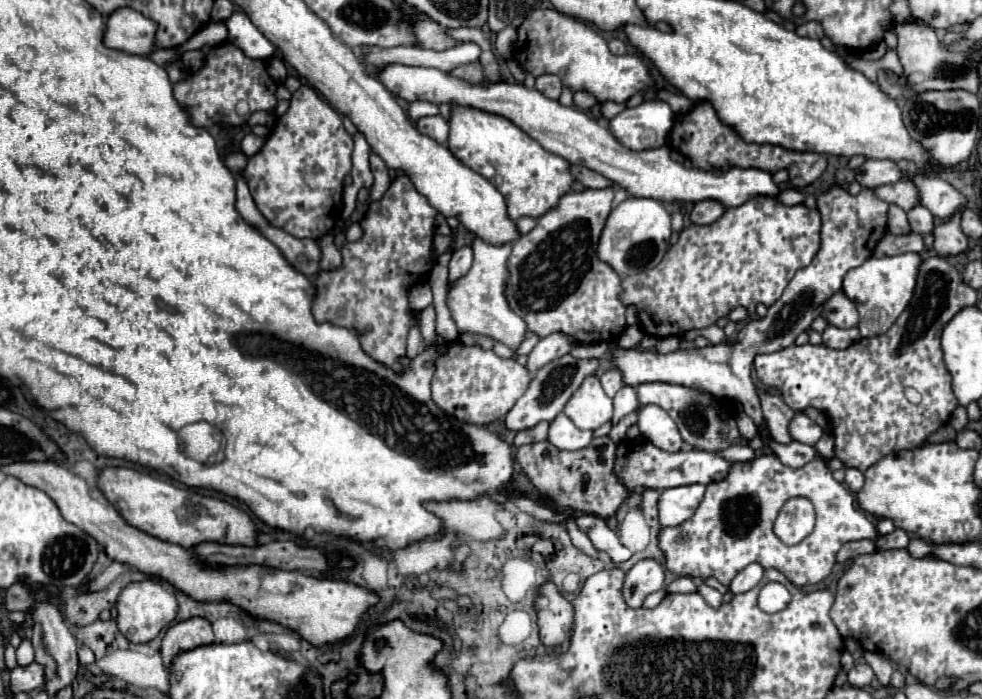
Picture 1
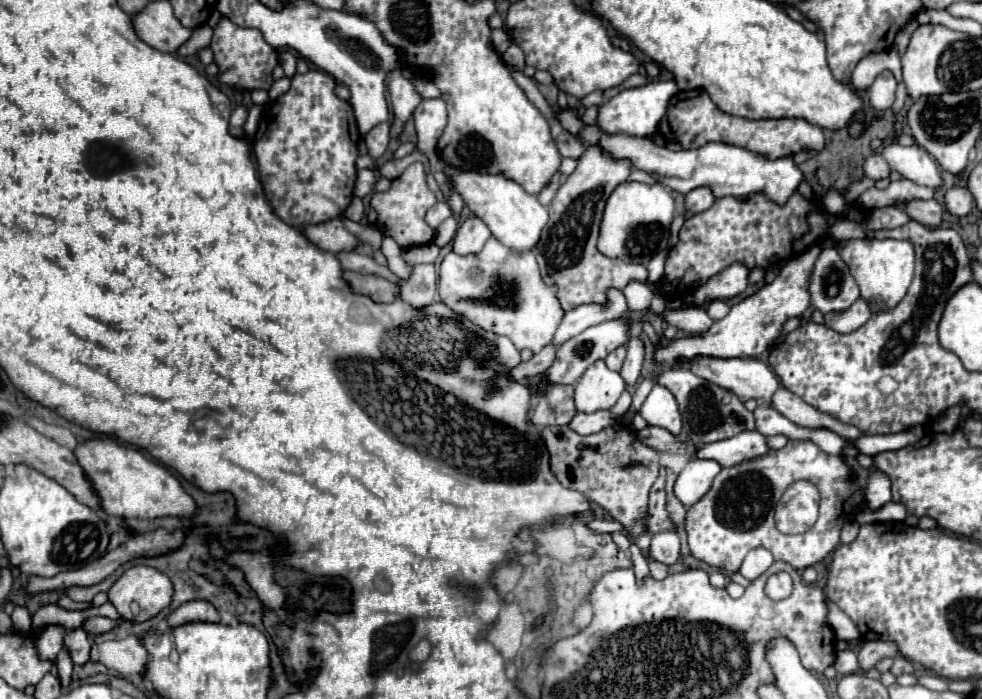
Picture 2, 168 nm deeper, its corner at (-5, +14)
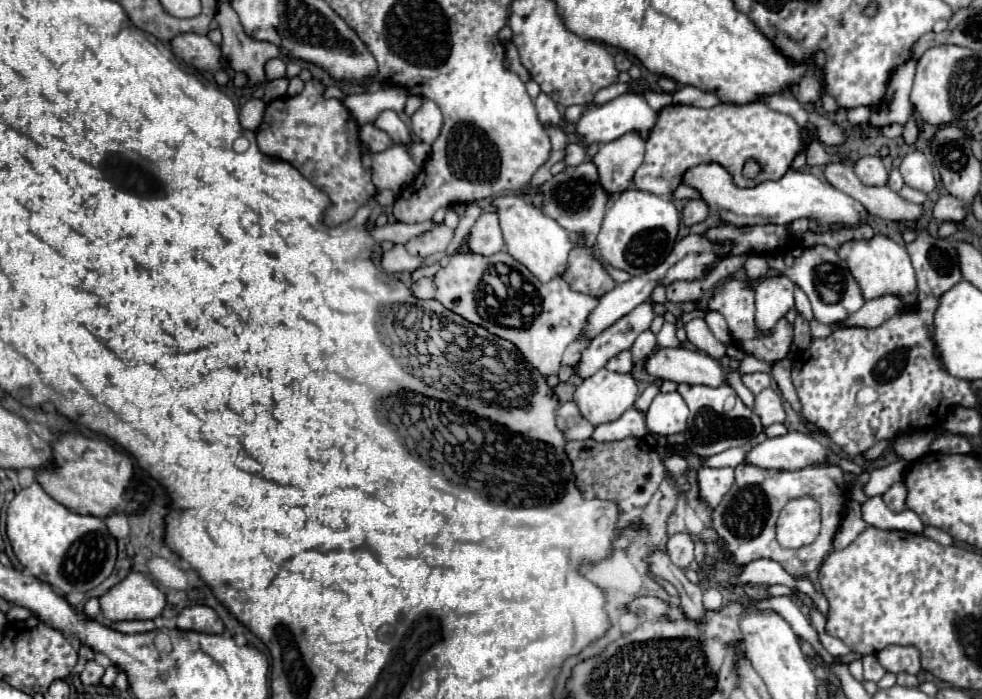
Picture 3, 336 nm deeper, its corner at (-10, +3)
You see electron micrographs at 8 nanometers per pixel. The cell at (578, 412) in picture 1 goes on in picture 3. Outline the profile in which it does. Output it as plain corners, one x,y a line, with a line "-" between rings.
598,369
592,377
582,381
574,393
574,401
580,413
592,425
600,425
618,419
626,409
632,407
636,395
638,387
632,375

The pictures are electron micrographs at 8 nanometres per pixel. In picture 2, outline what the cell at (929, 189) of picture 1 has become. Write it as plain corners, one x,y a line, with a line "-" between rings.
887,144
883,150
883,156
889,164
889,168
897,170
903,178
913,180
915,184
939,188
943,184
937,160
929,156
925,148
913,146
901,146
901,144

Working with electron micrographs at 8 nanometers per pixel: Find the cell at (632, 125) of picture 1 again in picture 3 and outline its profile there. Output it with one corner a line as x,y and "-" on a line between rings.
624,93
624,95
612,99
606,105
600,105
600,107
590,103
586,107
584,115
578,119
576,131
584,137
586,145
590,145
590,143
608,143
608,141
620,139
628,131
636,131
636,133
640,133
642,139
648,139
648,135
652,133
652,127
656,125
656,119
658,119
658,111
654,111
646,103
646,99
642,95
638,95
638,93

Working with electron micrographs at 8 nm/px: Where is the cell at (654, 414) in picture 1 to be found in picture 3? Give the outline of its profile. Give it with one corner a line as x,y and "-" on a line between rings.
676,391
666,395
660,393
654,397
650,409
646,411
646,425
650,433
670,437
686,429
686,417
688,407

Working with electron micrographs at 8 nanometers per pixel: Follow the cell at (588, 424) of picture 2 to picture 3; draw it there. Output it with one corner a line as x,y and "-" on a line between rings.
628,409
620,419
598,425
592,433
592,439
604,443
604,441
620,441
626,437
646,437
646,435
648,427
644,415
636,409

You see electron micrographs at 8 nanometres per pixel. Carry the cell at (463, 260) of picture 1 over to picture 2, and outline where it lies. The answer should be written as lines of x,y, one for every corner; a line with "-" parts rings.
477,216
467,218
457,228
457,234
453,238
453,252
475,254
485,246
485,242
489,238
491,238
491,230
485,226
485,222
481,218
477,218

